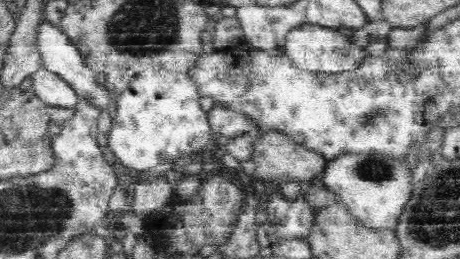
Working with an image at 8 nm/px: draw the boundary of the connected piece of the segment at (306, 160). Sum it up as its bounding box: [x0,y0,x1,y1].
[251,129,329,188]

